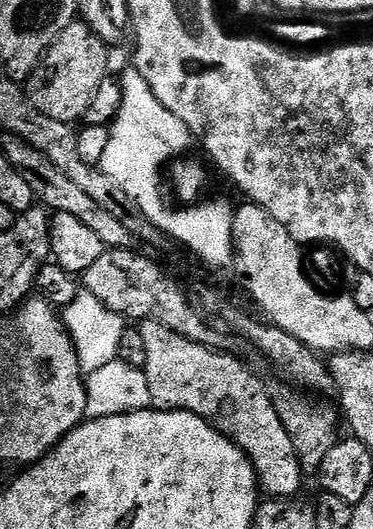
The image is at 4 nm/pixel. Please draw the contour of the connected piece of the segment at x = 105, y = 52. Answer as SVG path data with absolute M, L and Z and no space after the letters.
M81 22L69 24L64 34L52 42L33 74L34 92L32 88L29 97L36 110L48 118L56 118L56 122L77 125L88 114L88 106L92 106L100 82L108 78L110 52L108 45L88 25Z

